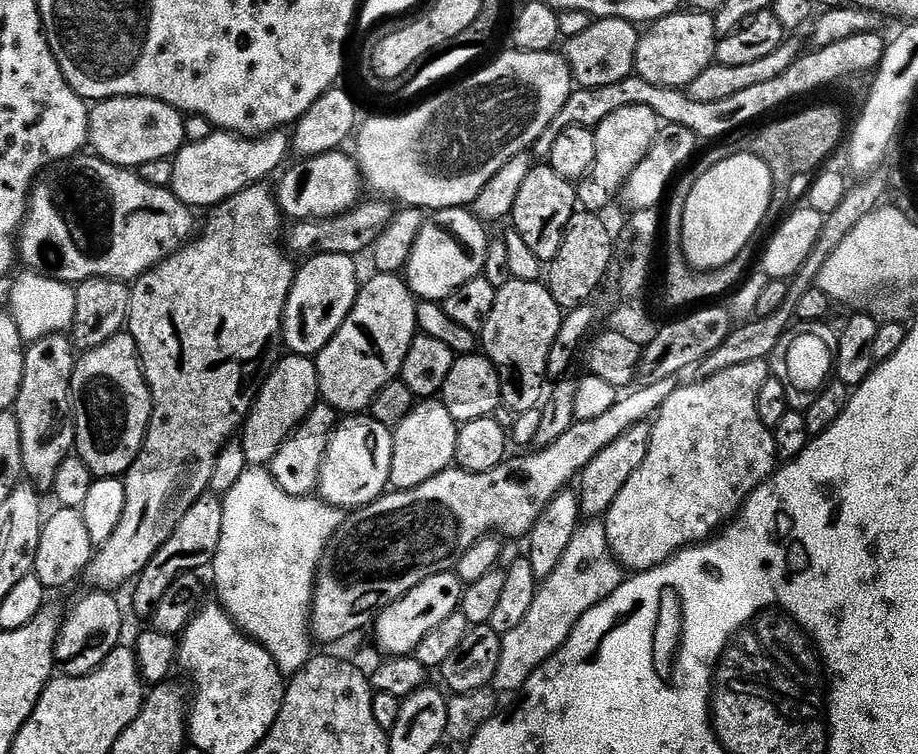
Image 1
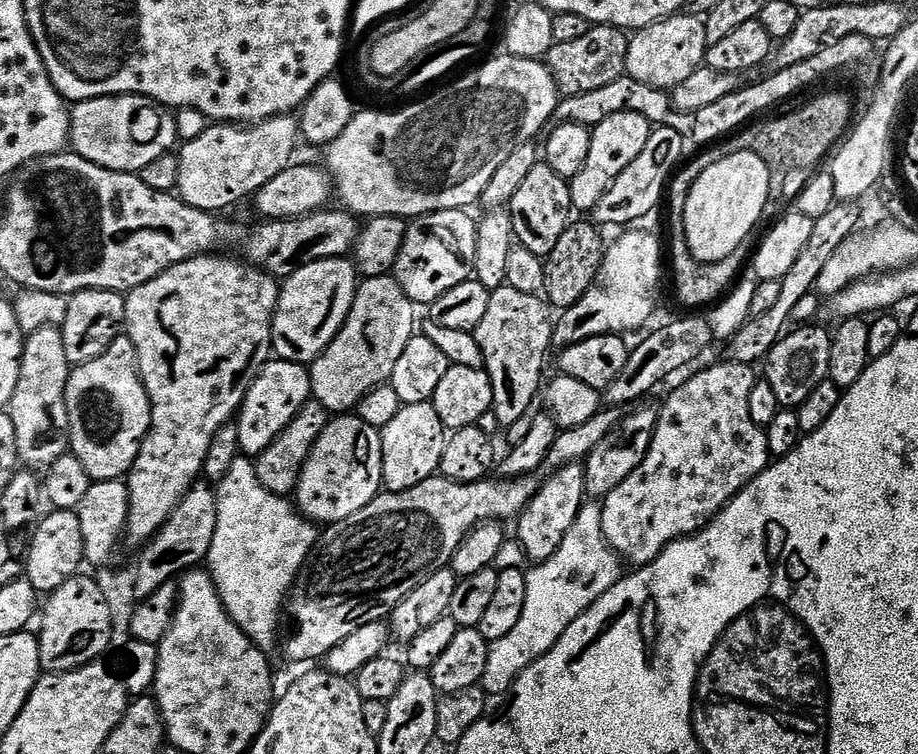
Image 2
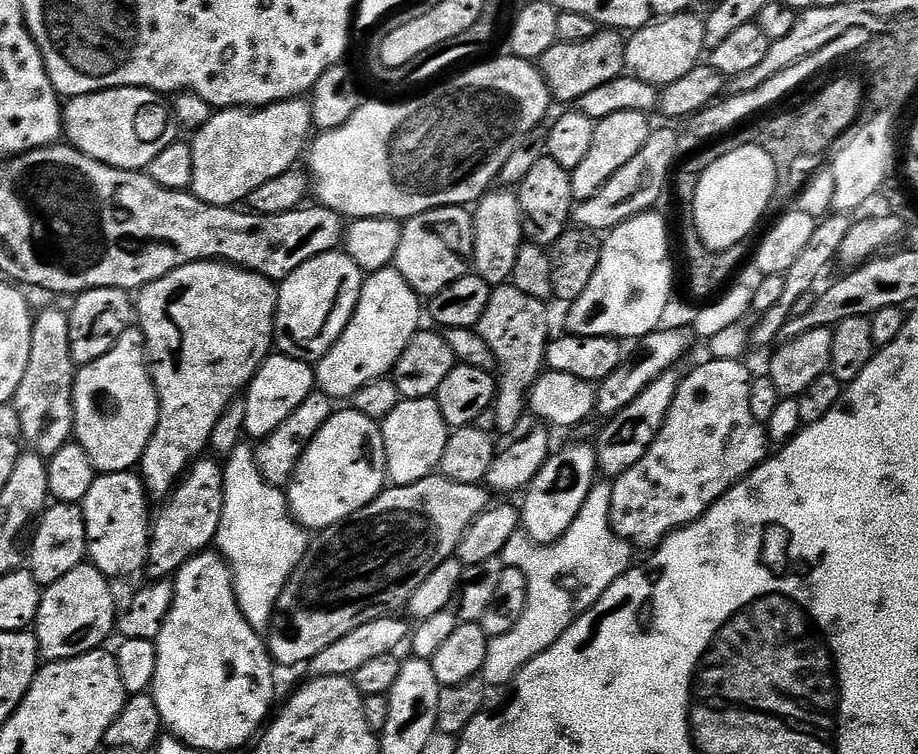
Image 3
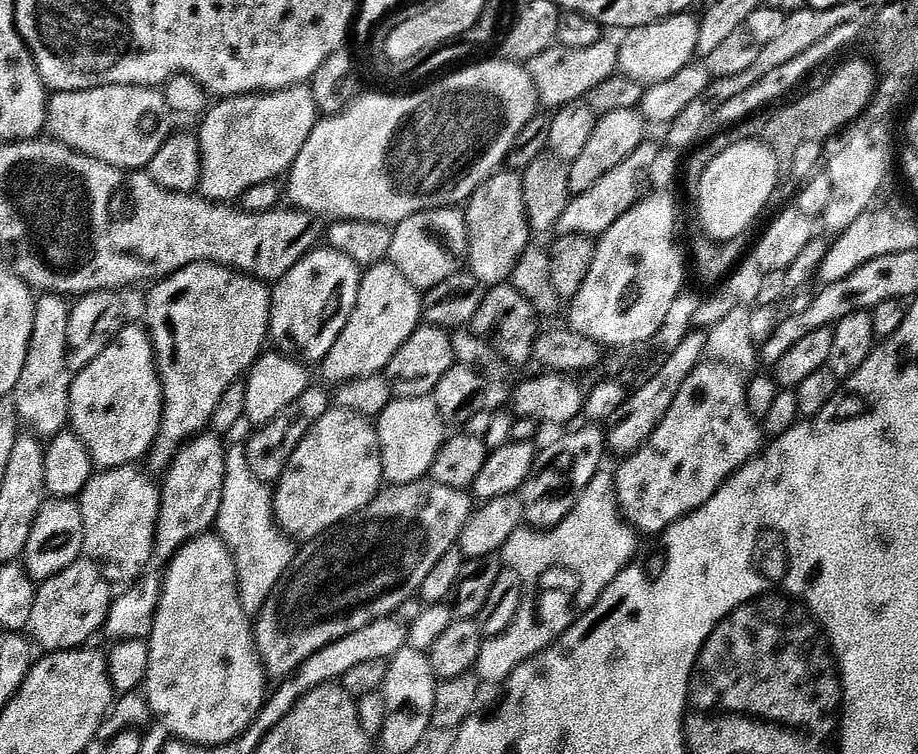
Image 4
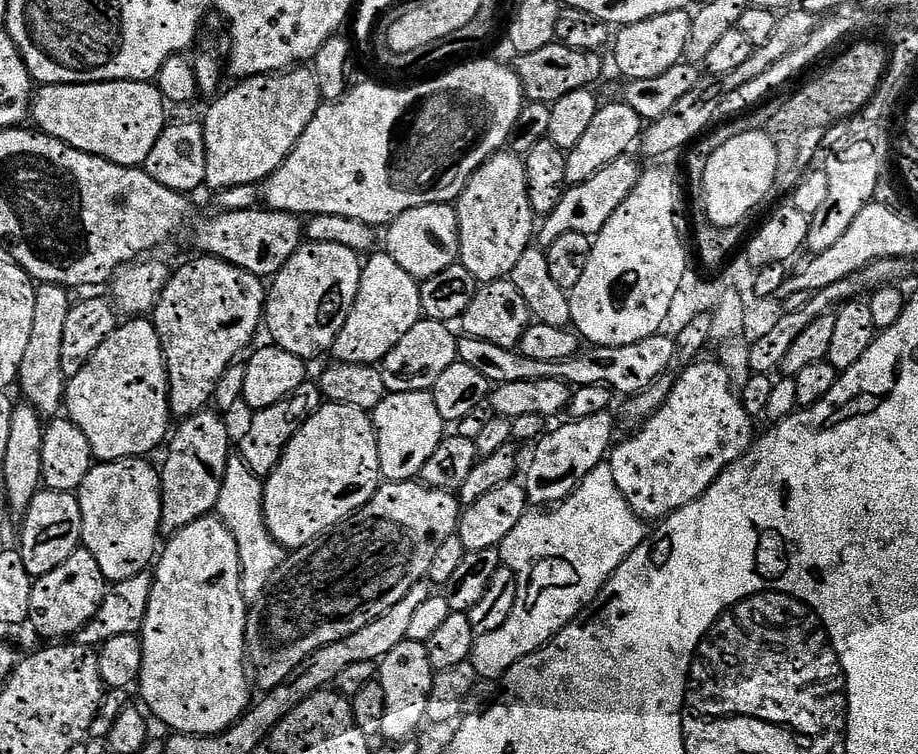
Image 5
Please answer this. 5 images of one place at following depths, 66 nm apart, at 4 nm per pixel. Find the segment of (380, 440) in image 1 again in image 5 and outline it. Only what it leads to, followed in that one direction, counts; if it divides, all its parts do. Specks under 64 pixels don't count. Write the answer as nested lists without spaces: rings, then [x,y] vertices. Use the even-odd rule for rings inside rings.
[[[321,403],[318,411],[298,430],[298,434],[294,434],[278,466],[264,480],[266,526],[284,549],[305,548],[307,544],[319,541],[325,534],[367,506],[381,483],[378,442],[371,415],[358,406]]]

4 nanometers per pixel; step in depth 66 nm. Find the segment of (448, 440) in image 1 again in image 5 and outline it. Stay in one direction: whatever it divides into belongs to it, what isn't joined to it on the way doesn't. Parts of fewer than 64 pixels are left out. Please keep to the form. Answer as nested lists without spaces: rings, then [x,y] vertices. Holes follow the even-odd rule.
[[[431,391],[388,392],[382,402],[371,409],[370,415],[378,442],[381,477],[393,484],[401,484],[404,480],[415,481],[430,454],[438,450],[446,435],[446,422],[442,414],[438,414],[438,406],[434,406]]]

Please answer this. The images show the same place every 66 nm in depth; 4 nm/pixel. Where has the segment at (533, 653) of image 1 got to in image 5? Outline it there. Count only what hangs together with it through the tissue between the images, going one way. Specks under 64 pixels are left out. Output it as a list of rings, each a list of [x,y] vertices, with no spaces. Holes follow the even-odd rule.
[[[611,463],[599,464],[562,503],[551,510],[532,510],[506,534],[499,546],[503,567],[509,568],[516,579],[516,601],[514,610],[510,610],[510,618],[498,626],[490,634],[482,634],[476,638],[472,647],[472,659],[477,677],[481,681],[499,681],[514,666],[514,662],[523,656],[537,652],[563,630],[567,624],[575,620],[606,586],[606,582],[616,573],[618,566],[642,546],[646,539],[645,521],[630,510],[626,498],[622,498],[622,490],[618,490],[618,482],[614,482]]]

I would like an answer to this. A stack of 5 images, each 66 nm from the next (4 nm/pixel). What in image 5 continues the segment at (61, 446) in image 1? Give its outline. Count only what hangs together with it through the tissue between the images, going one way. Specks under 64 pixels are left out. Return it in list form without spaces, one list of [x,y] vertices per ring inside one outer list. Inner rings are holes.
[[[40,286],[34,298],[34,326],[30,326],[30,342],[22,354],[18,389],[23,403],[31,406],[41,417],[52,418],[64,408],[66,377],[62,370],[62,333],[66,327],[66,314],[70,314],[73,301],[68,300],[69,289]]]

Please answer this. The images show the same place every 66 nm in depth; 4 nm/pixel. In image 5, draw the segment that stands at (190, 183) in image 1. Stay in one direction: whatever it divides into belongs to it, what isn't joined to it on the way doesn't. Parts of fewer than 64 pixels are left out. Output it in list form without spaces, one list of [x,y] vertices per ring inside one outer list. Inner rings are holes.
[[[297,66],[270,76],[249,76],[236,82],[227,92],[221,91],[211,101],[208,113],[202,118],[205,132],[206,176],[204,183],[208,188],[223,190],[247,184],[259,185],[267,181],[282,166],[282,162],[294,150],[302,138],[306,126],[314,118],[321,106],[320,91],[315,71]]]

